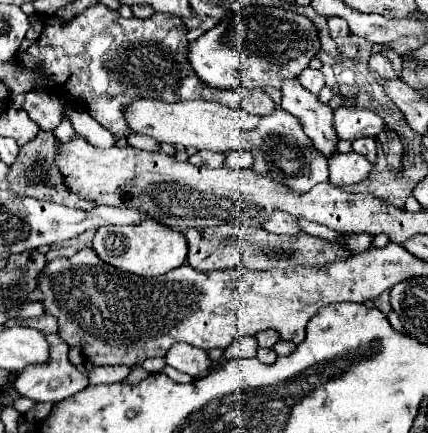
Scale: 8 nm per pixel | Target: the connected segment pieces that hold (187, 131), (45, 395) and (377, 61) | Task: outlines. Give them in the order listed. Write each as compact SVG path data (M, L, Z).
M135 98L127 110L129 126L139 132L155 138L157 142L193 146L197 150L215 150L215 152L231 152L231 150L251 150L251 142L247 140L247 132L255 128L259 116L243 112L241 108L229 108L219 102L191 100L191 102L159 102L159 100L143 100Z
M49 334L47 336L49 344L51 344L51 358L49 364L37 364L37 366L27 366L23 372L19 372L19 378L15 380L15 390L19 392L19 396L31 398L35 402L61 402L73 394L77 394L81 388L85 388L89 384L87 374L79 372L67 358L69 346L65 344L65 340L61 340L57 334Z
M377 52L377 54L371 54L371 58L369 58L369 66L371 66L373 70L377 70L379 74L383 74L383 76L395 78L395 74L391 72L391 70L393 70L393 66L391 66L389 58L385 58L381 52Z

